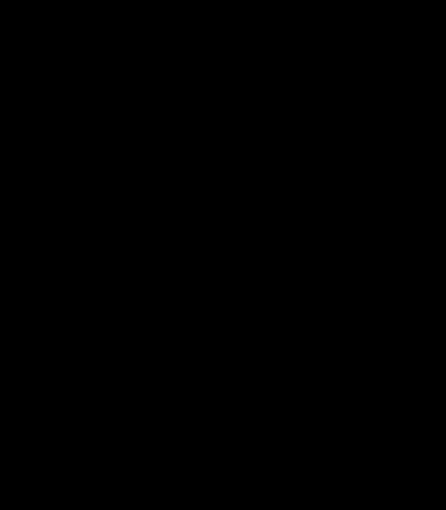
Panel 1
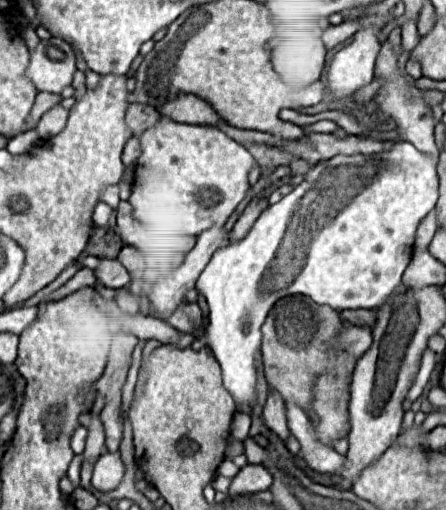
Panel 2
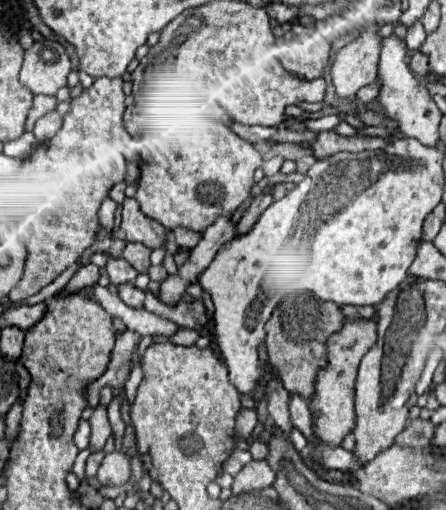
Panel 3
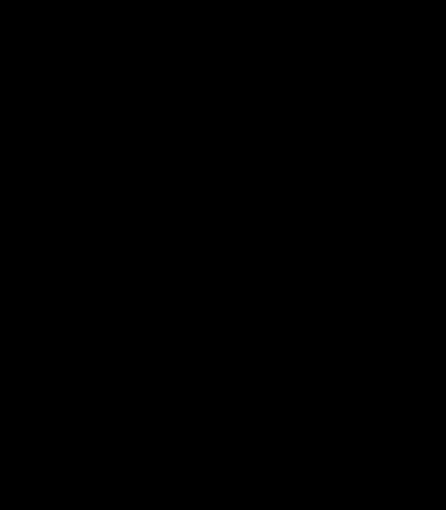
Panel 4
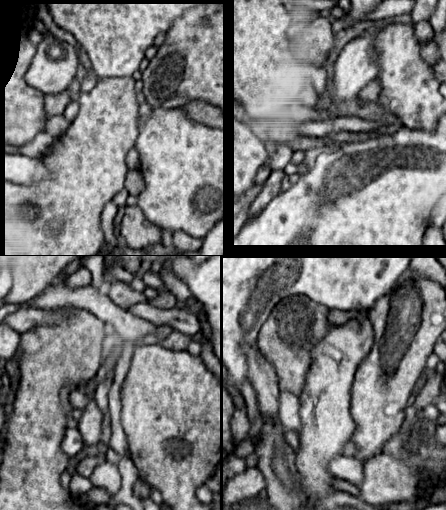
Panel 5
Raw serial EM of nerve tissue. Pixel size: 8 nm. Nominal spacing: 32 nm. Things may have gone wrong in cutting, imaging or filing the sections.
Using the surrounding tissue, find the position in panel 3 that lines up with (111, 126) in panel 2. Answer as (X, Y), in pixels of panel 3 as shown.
(106, 130)

